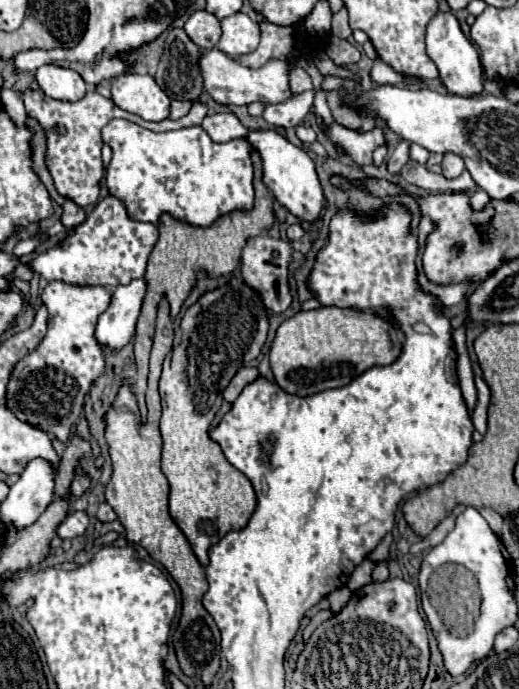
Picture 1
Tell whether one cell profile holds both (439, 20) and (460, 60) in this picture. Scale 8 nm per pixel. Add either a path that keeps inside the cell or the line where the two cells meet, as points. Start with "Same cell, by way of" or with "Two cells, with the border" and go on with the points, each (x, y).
Same cell, by way of (432, 43)

